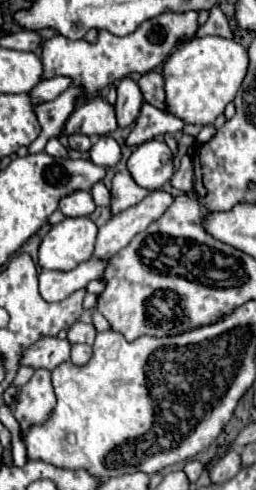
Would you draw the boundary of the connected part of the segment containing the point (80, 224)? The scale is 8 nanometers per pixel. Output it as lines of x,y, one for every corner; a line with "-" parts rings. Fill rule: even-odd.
66,218
54,224
38,250
38,264
44,270
70,272
94,256
98,226
88,218

